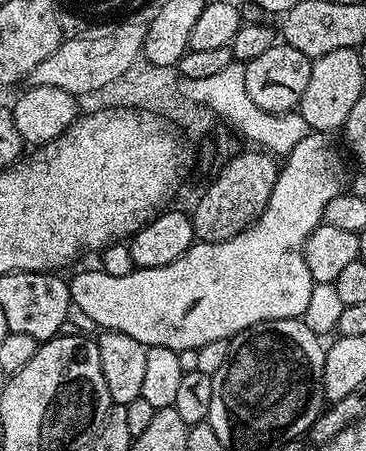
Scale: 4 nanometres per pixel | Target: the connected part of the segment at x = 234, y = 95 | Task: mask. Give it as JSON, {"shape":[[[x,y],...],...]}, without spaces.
{"shape":[[[233,61],[225,65],[225,69],[220,69],[218,73],[209,77],[180,78],[179,90],[191,103],[203,109],[208,107],[212,111],[208,111],[212,116],[220,120],[223,118],[237,134],[244,135],[251,142],[248,144],[276,157],[286,157],[309,130],[305,117],[301,117],[298,110],[287,111],[284,115],[274,115],[259,108],[245,90],[245,66],[242,63]]]}

